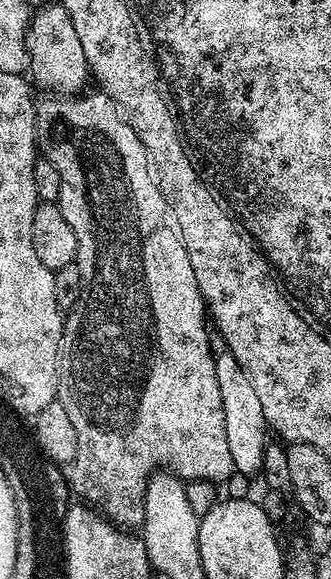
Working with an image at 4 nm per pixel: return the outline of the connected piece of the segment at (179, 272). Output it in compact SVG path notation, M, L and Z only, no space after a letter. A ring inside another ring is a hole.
M95 89L92 95L79 93L74 97L51 97L47 104L42 104L41 115L44 119L59 118L68 127L67 136L59 139L55 147L45 151L46 158L57 165L57 173L61 173L61 193L58 205L65 221L77 236L77 257L75 262L81 269L81 301L72 311L66 312L63 324L63 339L59 342L59 393L57 401L65 405L65 413L73 421L73 429L77 429L77 457L69 465L69 491L72 496L80 495L86 506L96 510L104 519L120 529L139 529L143 526L143 502L147 492L147 482L160 469L178 475L184 481L204 479L219 485L231 476L235 470L233 457L229 457L229 441L225 437L225 409L221 405L221 385L217 385L217 369L215 368L215 351L211 347L211 339L207 336L209 329L209 312L201 289L197 285L197 277L193 273L193 265L189 261L189 253L183 244L183 238L175 219L171 215L171 206L159 188L158 178L148 156L141 137L132 129L128 116L124 114L118 103L102 89Z

